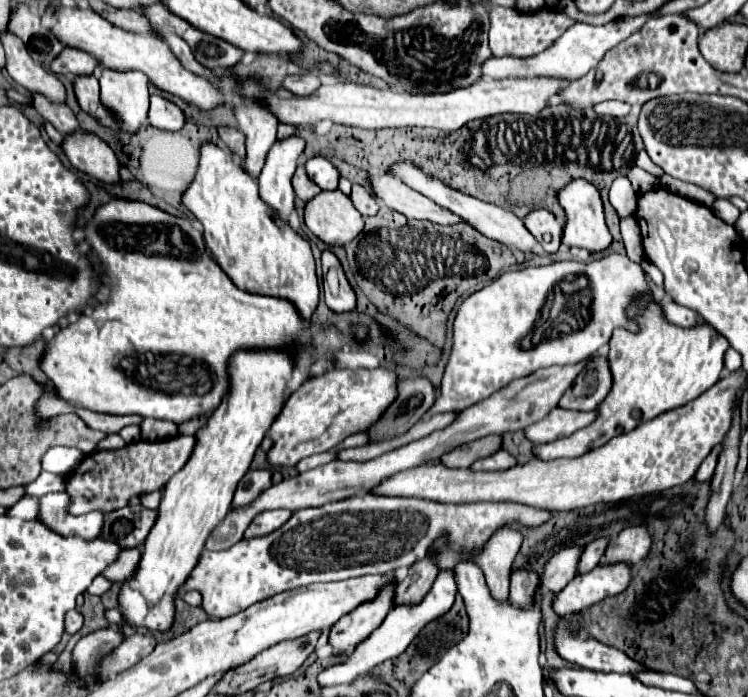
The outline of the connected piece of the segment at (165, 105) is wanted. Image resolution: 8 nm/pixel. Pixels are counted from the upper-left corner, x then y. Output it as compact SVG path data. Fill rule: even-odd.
M151 96L149 124L159 130L179 130L185 124L183 112L163 96Z

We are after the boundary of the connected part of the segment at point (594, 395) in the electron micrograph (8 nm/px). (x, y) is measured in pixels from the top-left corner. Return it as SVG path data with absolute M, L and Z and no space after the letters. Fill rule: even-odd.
M597 356L589 370L583 370L573 386L561 396L559 404L565 410L579 410L579 412L591 412L599 406L599 402L605 398L611 386L611 372L607 368L607 358Z

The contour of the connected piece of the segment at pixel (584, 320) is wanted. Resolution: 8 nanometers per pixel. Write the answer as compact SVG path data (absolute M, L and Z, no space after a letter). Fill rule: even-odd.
M607 254L593 262L555 262L549 266L529 266L523 270L509 270L495 278L489 286L465 298L453 320L451 352L441 380L441 394L435 406L422 418L437 412L463 412L465 408L489 398L493 392L507 386L511 380L533 374L539 368L565 366L581 362L601 346L609 344L615 328L637 332L639 326L627 316L627 308L635 302L639 314L653 300L651 286L645 280L643 268L623 254Z

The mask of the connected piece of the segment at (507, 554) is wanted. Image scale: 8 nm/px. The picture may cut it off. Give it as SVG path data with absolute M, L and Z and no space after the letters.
M501 528L493 538L485 544L485 550L477 556L477 564L481 566L491 596L497 602L507 600L509 592L509 570L513 564L513 554L517 554L521 546L521 534L513 528Z

